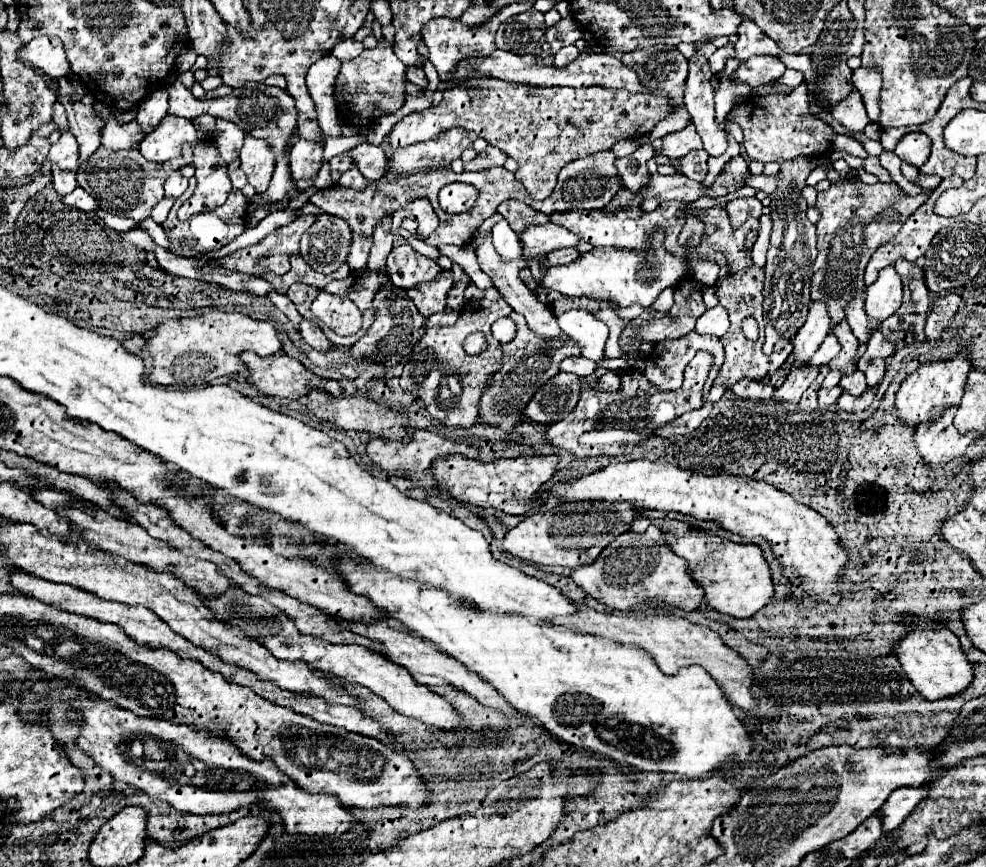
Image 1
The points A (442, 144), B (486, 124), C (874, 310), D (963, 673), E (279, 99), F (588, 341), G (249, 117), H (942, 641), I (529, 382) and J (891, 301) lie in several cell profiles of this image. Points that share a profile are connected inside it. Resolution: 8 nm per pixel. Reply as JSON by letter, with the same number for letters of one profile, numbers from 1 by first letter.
{"A":1,"B":2,"C":3,"D":4,"E":5,"F":6,"G":5,"H":4,"I":7,"J":3}

